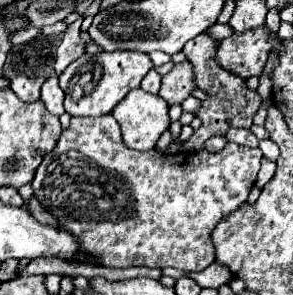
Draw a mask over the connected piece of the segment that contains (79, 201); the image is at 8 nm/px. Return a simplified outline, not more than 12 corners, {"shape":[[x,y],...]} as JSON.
{"shape":[[72,118],[30,182],[106,266],[202,272],[260,148]]}

